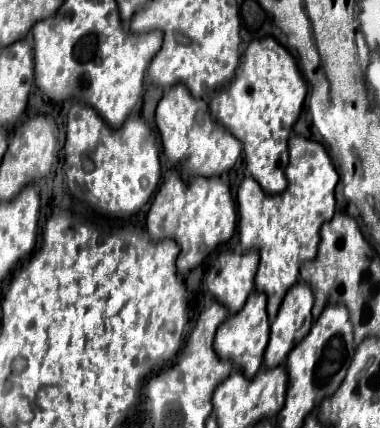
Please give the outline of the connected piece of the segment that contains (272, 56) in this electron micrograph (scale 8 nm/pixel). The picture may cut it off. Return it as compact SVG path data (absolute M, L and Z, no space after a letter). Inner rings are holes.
M264 37L248 43L236 77L228 85L220 87L210 99L212 117L230 129L230 133L242 143L246 169L266 193L284 191L288 135L300 115L306 91L296 59L272 37Z

